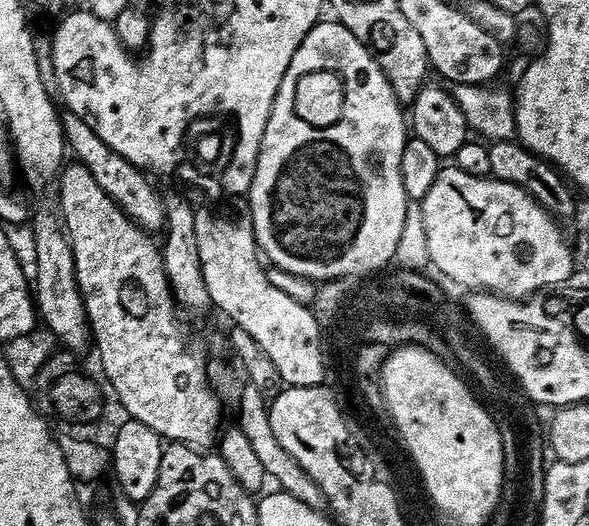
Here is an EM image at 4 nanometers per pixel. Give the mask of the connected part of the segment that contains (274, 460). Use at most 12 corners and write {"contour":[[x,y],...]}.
{"contour":[[234,368],[210,370],[261,467],[284,493],[322,510],[325,494],[277,443],[269,405]]}

